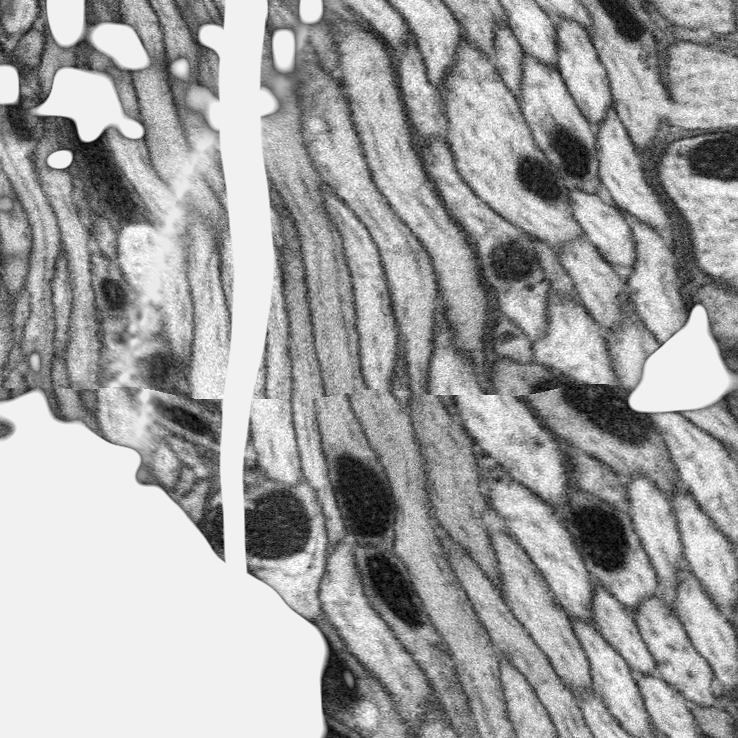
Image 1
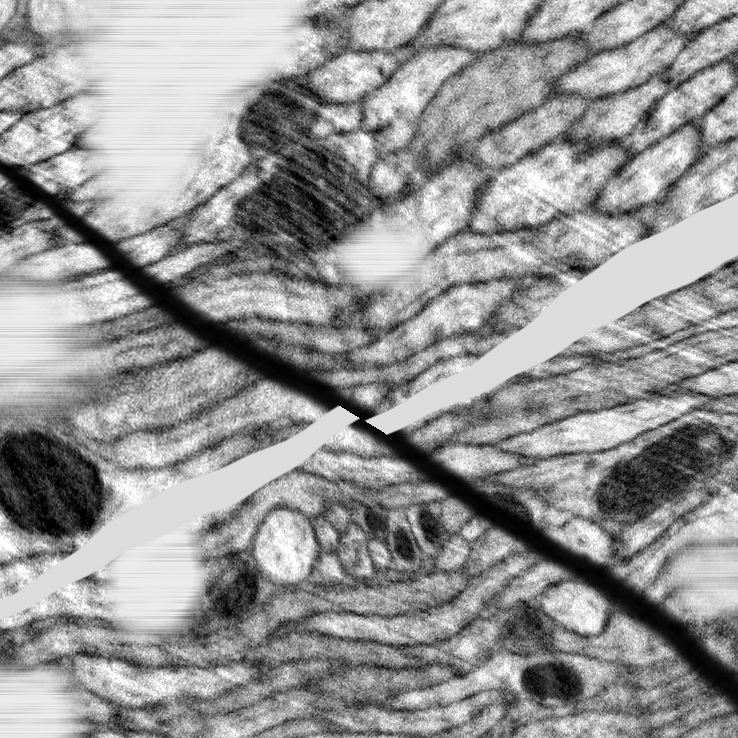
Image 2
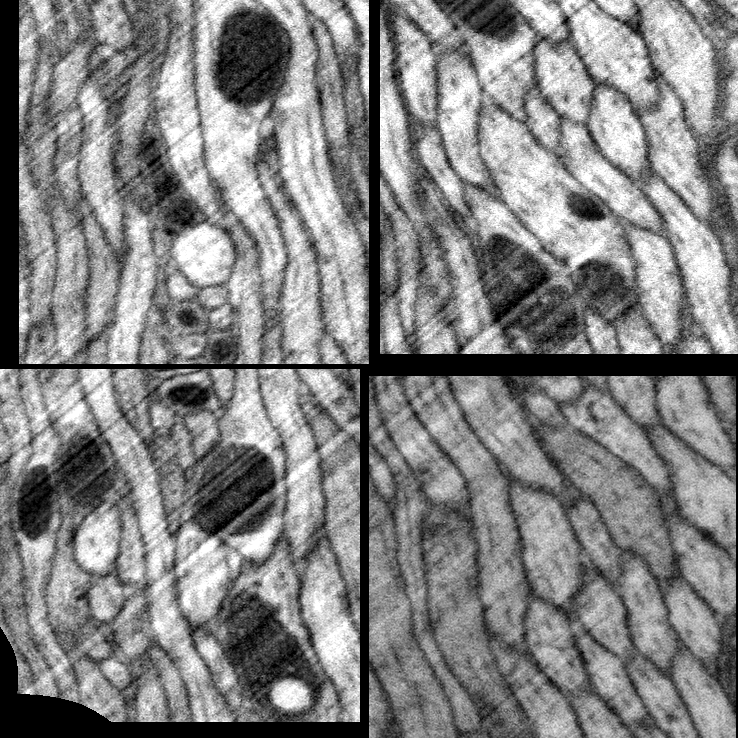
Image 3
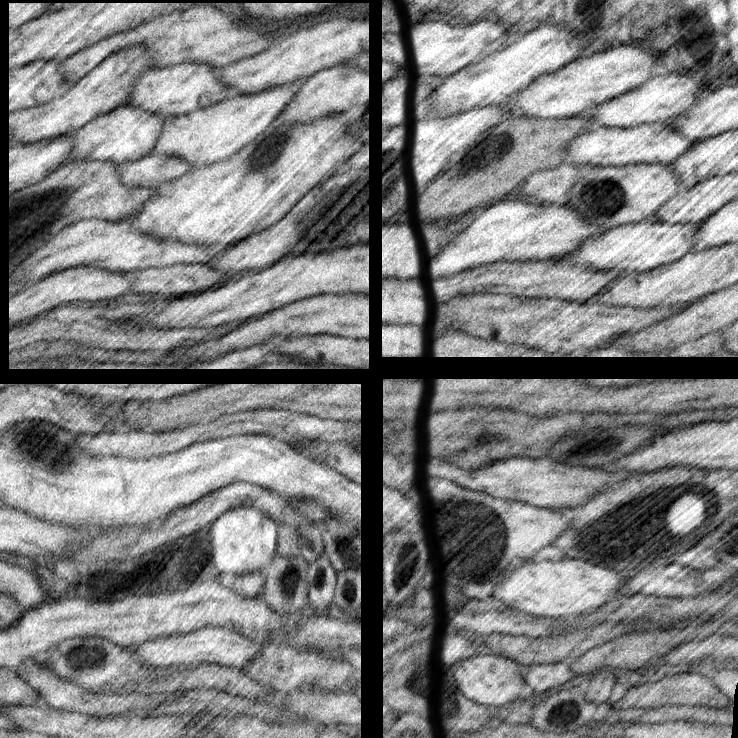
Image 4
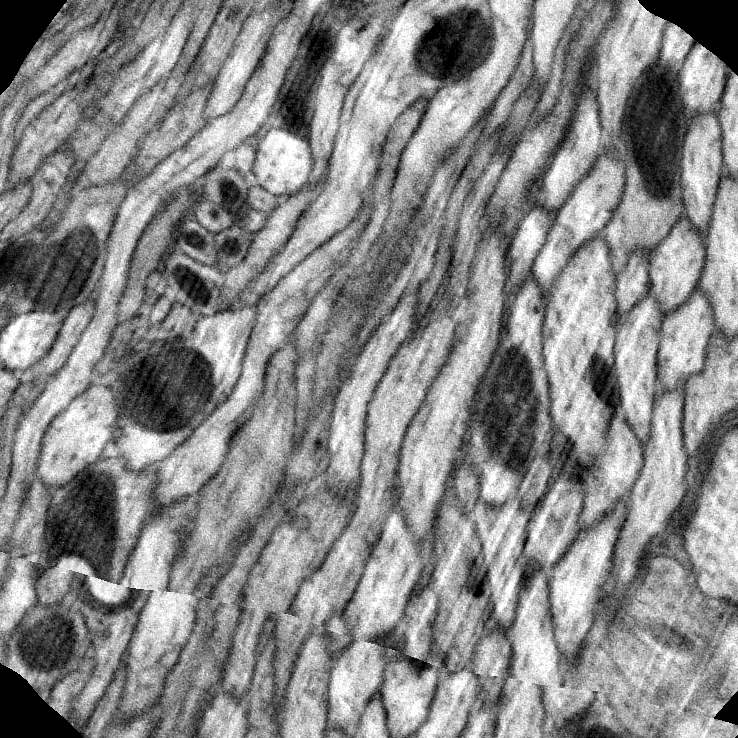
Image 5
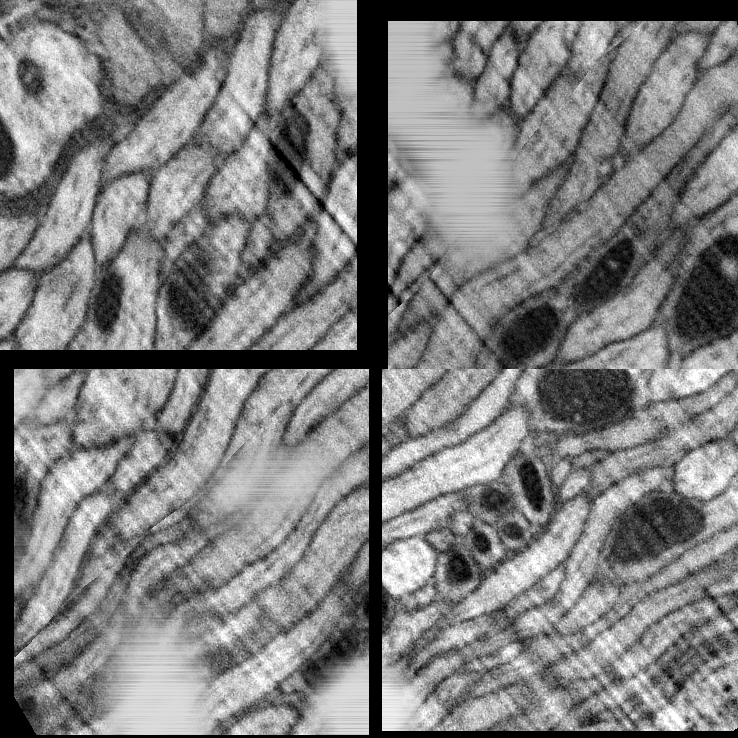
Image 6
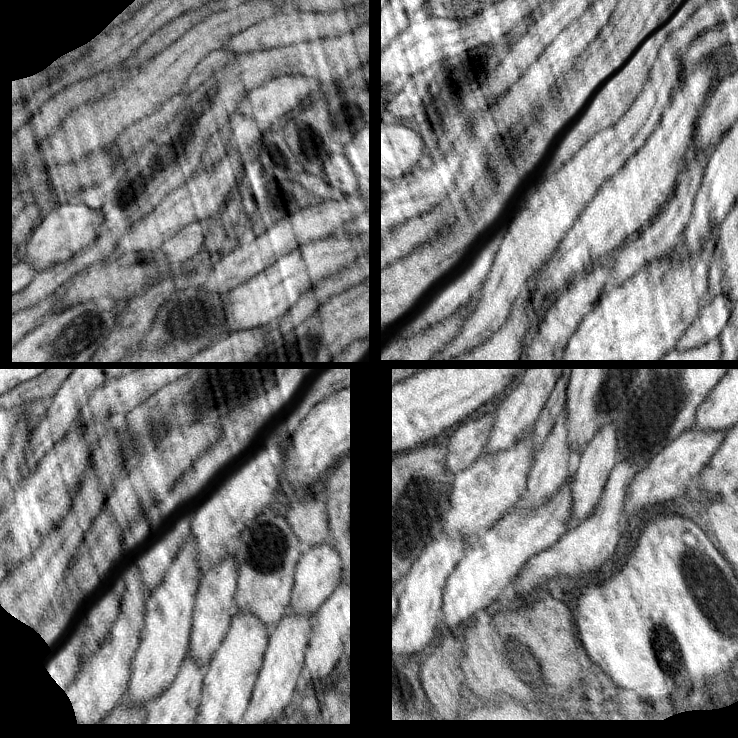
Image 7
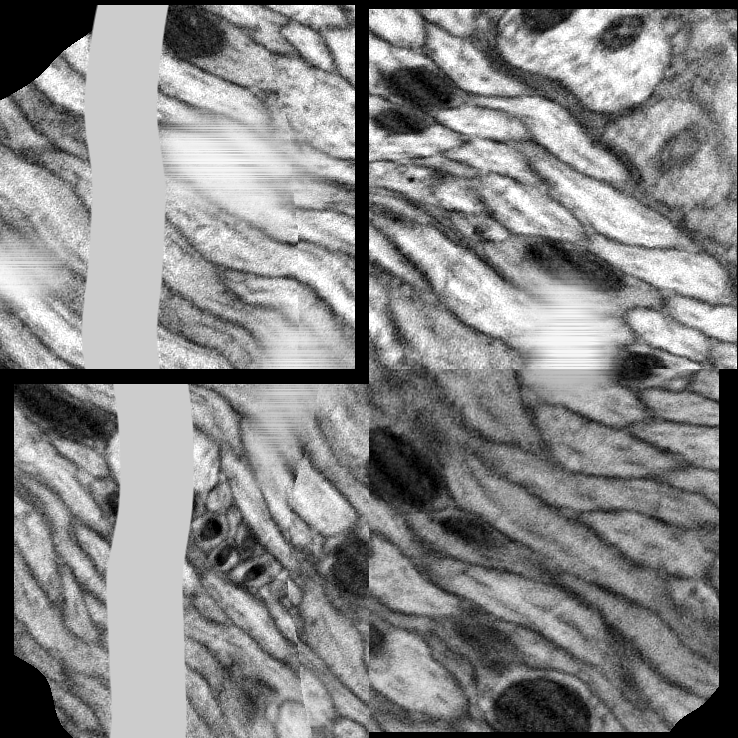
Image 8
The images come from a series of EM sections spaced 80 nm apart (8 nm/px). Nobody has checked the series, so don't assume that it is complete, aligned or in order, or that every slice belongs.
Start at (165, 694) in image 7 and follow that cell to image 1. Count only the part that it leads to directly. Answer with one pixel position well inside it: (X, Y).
(668, 711)

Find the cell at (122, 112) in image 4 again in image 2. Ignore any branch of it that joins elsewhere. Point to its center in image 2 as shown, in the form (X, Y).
(57, 177)

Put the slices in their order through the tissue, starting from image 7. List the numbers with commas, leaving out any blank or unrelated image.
7, 8, 1, 6, 4, 5, 3, 2

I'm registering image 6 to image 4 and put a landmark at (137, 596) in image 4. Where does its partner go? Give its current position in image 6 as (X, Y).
(351, 661)

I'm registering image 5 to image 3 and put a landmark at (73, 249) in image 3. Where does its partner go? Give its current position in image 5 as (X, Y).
(193, 72)

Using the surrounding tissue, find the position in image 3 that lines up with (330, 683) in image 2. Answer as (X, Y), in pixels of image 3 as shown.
(85, 280)

